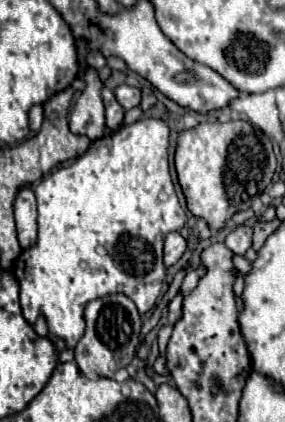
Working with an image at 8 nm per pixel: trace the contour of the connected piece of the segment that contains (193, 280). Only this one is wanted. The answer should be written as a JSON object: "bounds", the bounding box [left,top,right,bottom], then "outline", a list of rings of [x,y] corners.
{"bounds":[180,267,204,297],"outline":[[[198,267],[196,271],[188,271],[186,273],[186,277],[184,277],[184,281],[182,281],[182,287],[180,287],[180,293],[182,293],[182,297],[186,297],[186,295],[190,295],[192,291],[194,291],[194,287],[196,287],[196,283],[198,283],[198,279],[204,275],[204,269],[202,267]]]}

